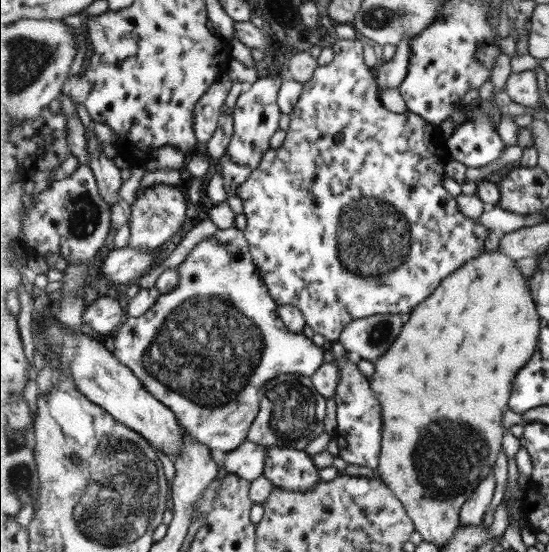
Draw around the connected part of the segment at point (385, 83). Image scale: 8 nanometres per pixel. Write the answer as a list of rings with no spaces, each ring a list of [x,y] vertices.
[[[410,40],[398,44],[397,51],[389,62],[377,63],[380,66],[380,74],[377,75],[381,90],[400,88],[402,81],[406,79],[410,63]]]

